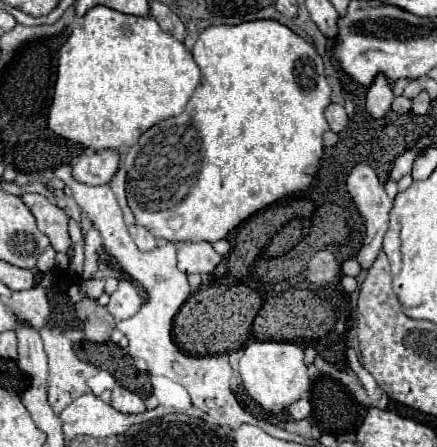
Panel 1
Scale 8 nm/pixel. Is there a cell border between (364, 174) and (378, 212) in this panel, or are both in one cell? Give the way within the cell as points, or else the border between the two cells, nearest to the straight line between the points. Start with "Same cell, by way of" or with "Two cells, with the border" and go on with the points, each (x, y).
Same cell, by way of (371, 175), (375, 198)

